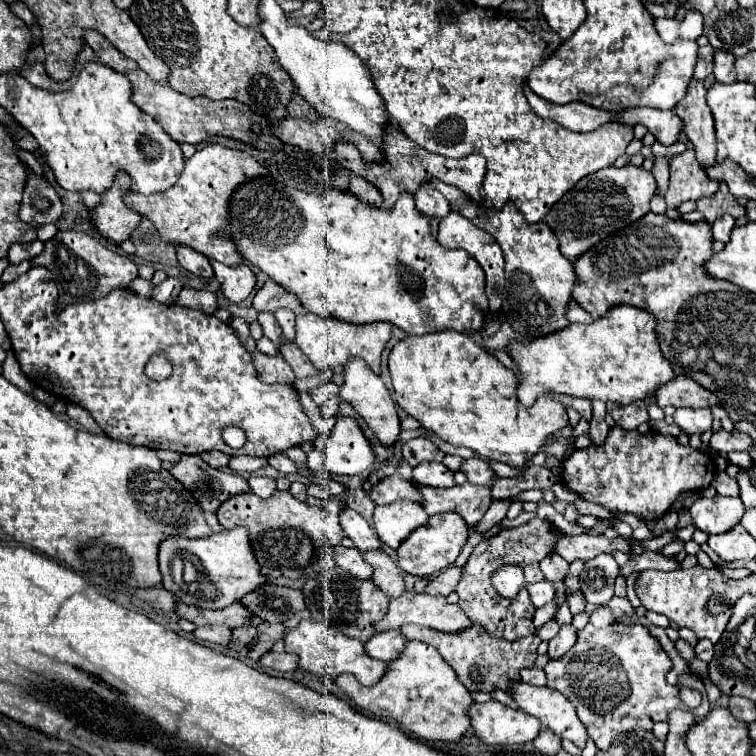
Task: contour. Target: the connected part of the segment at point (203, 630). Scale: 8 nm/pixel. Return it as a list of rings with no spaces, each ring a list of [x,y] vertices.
[[[206,625],[206,627],[196,627],[194,635],[202,641],[212,641],[212,643],[220,643],[220,645],[228,645],[232,631],[224,625]]]

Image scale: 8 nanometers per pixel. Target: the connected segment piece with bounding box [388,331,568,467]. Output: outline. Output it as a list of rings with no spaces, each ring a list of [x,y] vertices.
[[[440,331],[426,335],[408,335],[400,339],[388,357],[388,369],[394,385],[396,403],[414,419],[422,423],[424,429],[436,433],[442,441],[472,449],[482,459],[502,461],[510,467],[522,467],[544,443],[544,439],[558,429],[568,425],[566,407],[556,401],[550,393],[538,397],[532,407],[520,405],[516,397],[516,375],[506,369],[494,355],[476,345],[468,333]]]

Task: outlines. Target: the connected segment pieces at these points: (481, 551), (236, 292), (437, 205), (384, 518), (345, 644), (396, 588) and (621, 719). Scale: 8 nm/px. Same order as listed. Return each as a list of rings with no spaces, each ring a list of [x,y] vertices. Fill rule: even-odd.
[[[534,517],[532,521],[528,521],[528,523],[520,525],[520,527],[502,529],[492,539],[486,539],[480,545],[476,545],[470,559],[468,559],[468,563],[464,565],[464,575],[462,575],[462,579],[460,579],[458,587],[456,587],[456,593],[460,595],[458,605],[462,607],[462,611],[470,619],[480,621],[486,627],[486,631],[490,635],[494,635],[494,637],[516,641],[520,637],[532,635],[536,631],[534,625],[532,625],[534,605],[530,603],[528,589],[522,587],[514,599],[504,599],[492,587],[490,577],[492,577],[492,573],[496,569],[510,563],[510,565],[516,565],[516,567],[520,567],[524,571],[526,583],[542,581],[544,573],[540,571],[540,561],[554,551],[554,545],[556,545],[556,533],[552,529],[552,523],[546,521],[546,519],[540,519],[540,517]]]
[[[210,259],[210,265],[214,269],[216,279],[222,285],[222,293],[234,303],[244,301],[256,285],[256,277],[246,263],[238,263],[238,265],[228,267],[228,265],[222,265],[222,263]]]
[[[424,183],[424,185],[414,193],[414,199],[416,199],[418,211],[422,211],[424,215],[430,215],[430,217],[444,217],[444,215],[450,213],[448,201],[442,199],[442,195],[436,193],[436,189],[430,187],[428,183]]]
[[[396,501],[384,507],[378,505],[372,519],[378,537],[390,549],[398,549],[400,541],[404,541],[416,527],[428,521],[428,513],[424,513],[422,505],[416,501]]]
[[[314,619],[300,621],[298,627],[286,631],[284,643],[288,653],[296,653],[300,657],[302,669],[316,673],[320,677],[336,677],[340,673],[352,673],[362,685],[374,685],[386,673],[386,663],[368,657],[360,641],[352,637],[344,637],[344,633],[340,633],[338,629],[318,623]]]
[[[370,549],[368,553],[362,553],[364,561],[368,561],[374,569],[374,583],[388,593],[390,597],[400,597],[406,591],[404,579],[400,575],[400,567],[392,561],[392,557],[382,549]]]
[[[618,621],[602,629],[596,629],[592,623],[588,623],[582,631],[578,631],[576,645],[564,657],[550,661],[544,667],[548,677],[548,687],[560,691],[576,707],[582,725],[586,727],[588,735],[594,739],[598,749],[608,749],[614,735],[622,731],[638,727],[650,731],[656,721],[666,721],[672,709],[682,707],[682,701],[678,697],[678,687],[666,681],[670,669],[672,669],[672,659],[662,649],[658,639],[650,635],[648,627],[638,623],[624,625]]]

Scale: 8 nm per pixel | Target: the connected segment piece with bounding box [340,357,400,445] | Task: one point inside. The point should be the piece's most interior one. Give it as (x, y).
(365, 391)

